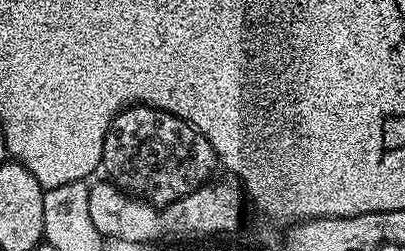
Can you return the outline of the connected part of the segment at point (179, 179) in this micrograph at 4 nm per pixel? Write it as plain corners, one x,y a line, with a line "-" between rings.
127,106
110,119
110,127
104,136
101,169
106,169
105,177
120,190
135,195
159,208
180,200
184,195
192,193
196,188
205,186
215,177
214,166
219,165
218,153
204,140
204,136
195,126
172,116
163,110
151,106

